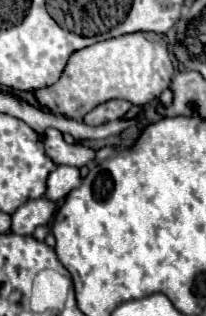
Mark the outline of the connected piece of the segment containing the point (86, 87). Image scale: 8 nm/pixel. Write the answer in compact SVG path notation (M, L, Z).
M134 32L76 50L70 54L60 80L54 86L34 90L34 96L44 110L82 120L94 106L114 98L128 100L134 106L146 106L170 86L172 76L174 66L166 42L154 32Z

